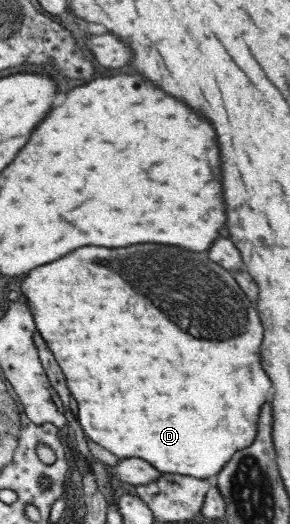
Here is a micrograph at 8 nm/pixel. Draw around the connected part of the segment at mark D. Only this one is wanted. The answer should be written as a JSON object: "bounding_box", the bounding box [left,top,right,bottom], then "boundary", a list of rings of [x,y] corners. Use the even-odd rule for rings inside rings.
{"bounding_box":[20,243,270,480],"boundary":[[[142,243],[142,245],[136,245],[136,247],[122,247],[122,249],[112,249],[112,251],[108,251],[106,247],[80,247],[80,249],[64,255],[62,259],[56,259],[54,263],[32,269],[24,277],[20,287],[22,287],[22,293],[28,301],[27,306],[34,323],[36,323],[36,331],[42,335],[48,349],[54,353],[54,359],[58,361],[62,373],[66,375],[66,383],[68,383],[74,399],[78,401],[77,420],[84,427],[85,435],[92,437],[96,443],[100,443],[108,451],[112,451],[117,458],[124,459],[126,457],[126,459],[130,459],[134,457],[142,459],[144,462],[148,461],[148,464],[158,472],[213,480],[237,451],[240,451],[246,445],[249,446],[255,440],[258,429],[258,415],[260,415],[260,409],[266,403],[268,393],[270,393],[270,379],[260,367],[262,325],[260,325],[260,319],[258,319],[258,313],[256,313],[254,305],[248,301],[248,297],[236,285],[232,274],[228,273],[224,267],[216,265],[214,261],[208,261],[208,255],[204,251],[196,253],[196,251],[186,251],[182,247],[160,245],[160,243]],[[198,307],[204,313],[210,313],[210,309],[214,309],[214,313],[210,313],[212,317],[210,319],[198,317]]]}

